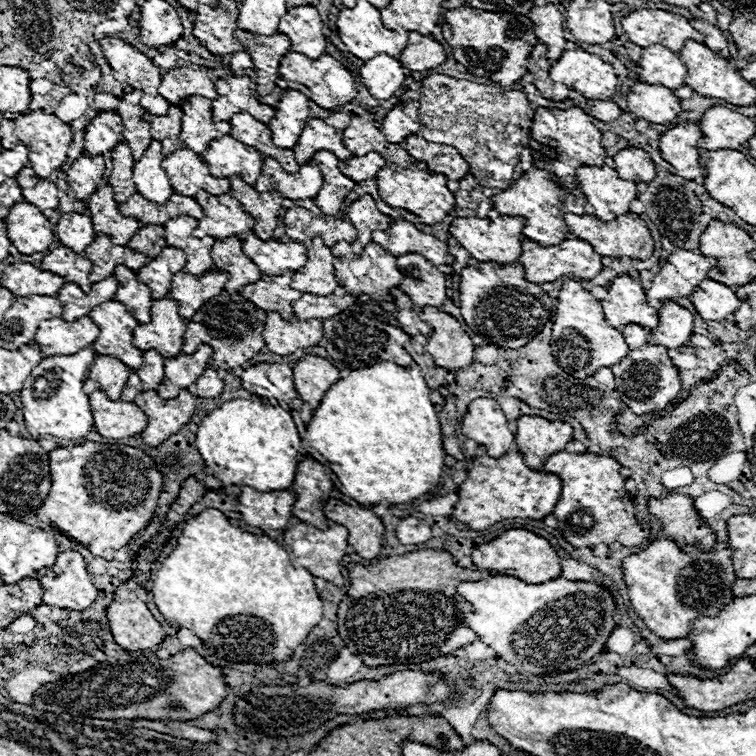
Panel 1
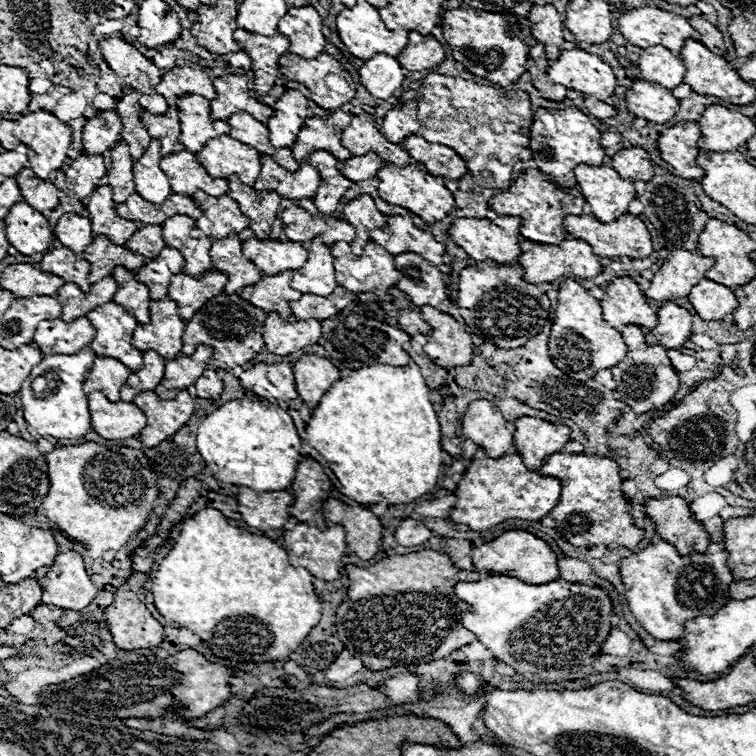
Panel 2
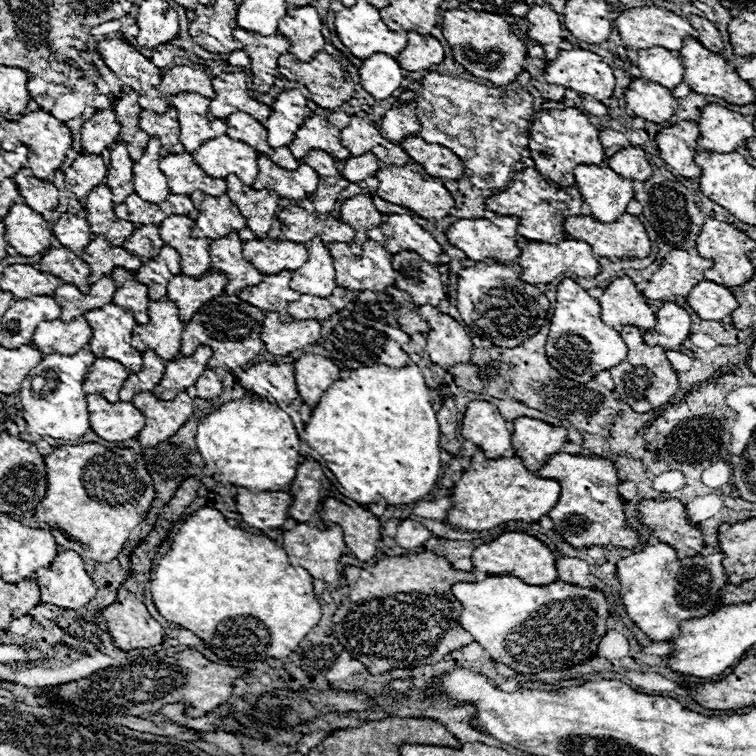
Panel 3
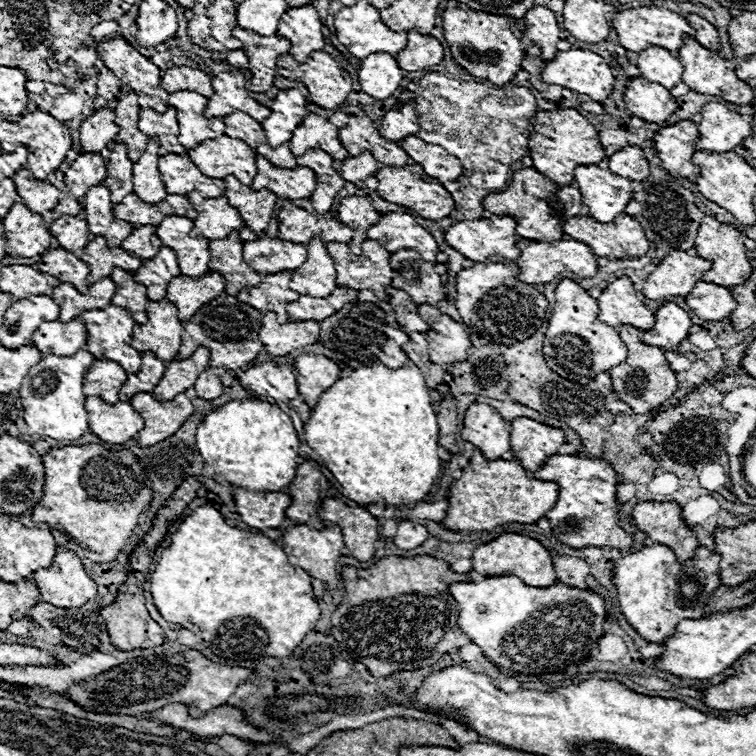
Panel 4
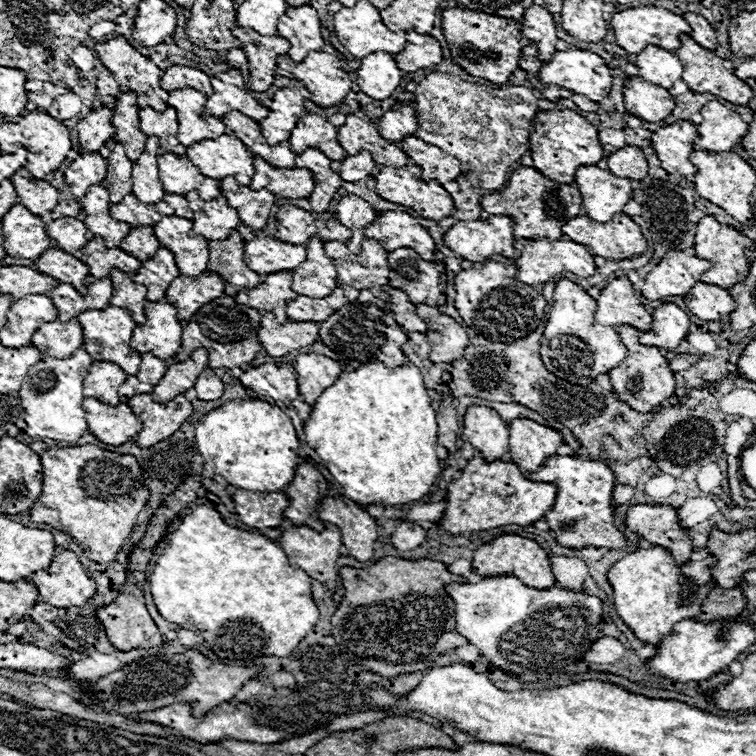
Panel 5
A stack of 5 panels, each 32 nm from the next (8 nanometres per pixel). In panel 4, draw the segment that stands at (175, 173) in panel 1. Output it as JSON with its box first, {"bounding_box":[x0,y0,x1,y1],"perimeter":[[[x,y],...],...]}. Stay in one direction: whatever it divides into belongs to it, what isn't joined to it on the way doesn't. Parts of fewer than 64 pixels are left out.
{"bounding_box":[158,154,224,198],"perimeter":[[[166,154],[158,160],[160,174],[164,176],[164,184],[168,194],[190,194],[192,190],[198,190],[202,196],[216,198],[224,194],[224,180],[208,178],[200,172],[196,164],[192,164],[190,156],[176,156]]]}

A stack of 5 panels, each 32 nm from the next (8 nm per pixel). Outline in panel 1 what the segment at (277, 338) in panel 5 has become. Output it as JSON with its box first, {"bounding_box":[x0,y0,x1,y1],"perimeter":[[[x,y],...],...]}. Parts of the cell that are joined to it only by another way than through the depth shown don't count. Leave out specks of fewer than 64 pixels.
{"bounding_box":[264,312,322,356],"perimeter":[[[268,312],[268,320],[264,326],[266,348],[274,354],[288,356],[296,352],[296,348],[310,348],[322,340],[322,322],[316,318],[288,322],[282,320],[278,312]]]}

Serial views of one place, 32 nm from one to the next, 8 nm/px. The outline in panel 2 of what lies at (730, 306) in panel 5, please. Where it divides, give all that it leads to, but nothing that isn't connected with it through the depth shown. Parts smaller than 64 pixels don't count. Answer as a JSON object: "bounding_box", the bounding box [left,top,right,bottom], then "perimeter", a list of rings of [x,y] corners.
{"bounding_box":[688,278,738,322],"perimeter":[[[704,278],[692,290],[692,296],[688,296],[688,300],[702,320],[720,322],[738,308],[738,300],[736,300],[734,292],[728,286],[708,280],[708,278]]]}

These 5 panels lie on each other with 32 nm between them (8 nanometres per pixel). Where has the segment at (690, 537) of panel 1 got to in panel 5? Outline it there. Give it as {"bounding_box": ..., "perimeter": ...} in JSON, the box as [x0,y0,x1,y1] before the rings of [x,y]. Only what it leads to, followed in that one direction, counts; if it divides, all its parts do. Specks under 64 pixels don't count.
{"bounding_box":[626,504,694,564],"perimeter":[[[636,504],[626,514],[626,526],[642,534],[654,546],[664,546],[672,552],[674,560],[684,564],[694,552],[692,538],[680,526],[678,508],[670,504]]]}

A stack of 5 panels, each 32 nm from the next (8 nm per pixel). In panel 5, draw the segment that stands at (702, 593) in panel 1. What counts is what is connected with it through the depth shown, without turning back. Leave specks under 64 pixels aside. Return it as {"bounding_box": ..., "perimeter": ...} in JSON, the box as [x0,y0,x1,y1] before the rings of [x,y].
{"bounding_box":[608,546,718,644],"perimeter":[[[662,546],[640,548],[624,556],[608,572],[608,582],[614,588],[614,604],[618,614],[640,640],[648,644],[660,642],[662,636],[672,634],[676,622],[700,616],[700,606],[706,600],[706,594],[716,588],[712,576],[716,562],[718,560],[710,556],[700,562],[688,560],[684,564],[676,564],[672,554]]]}

